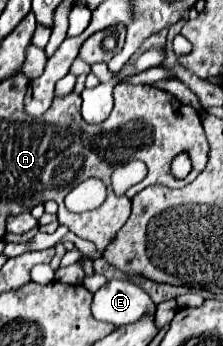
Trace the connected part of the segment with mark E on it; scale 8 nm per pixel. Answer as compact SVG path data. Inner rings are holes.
M108 280L92 302L92 314L96 320L110 322L114 326L126 326L142 318L146 312L154 314L156 306L150 296L134 282Z

